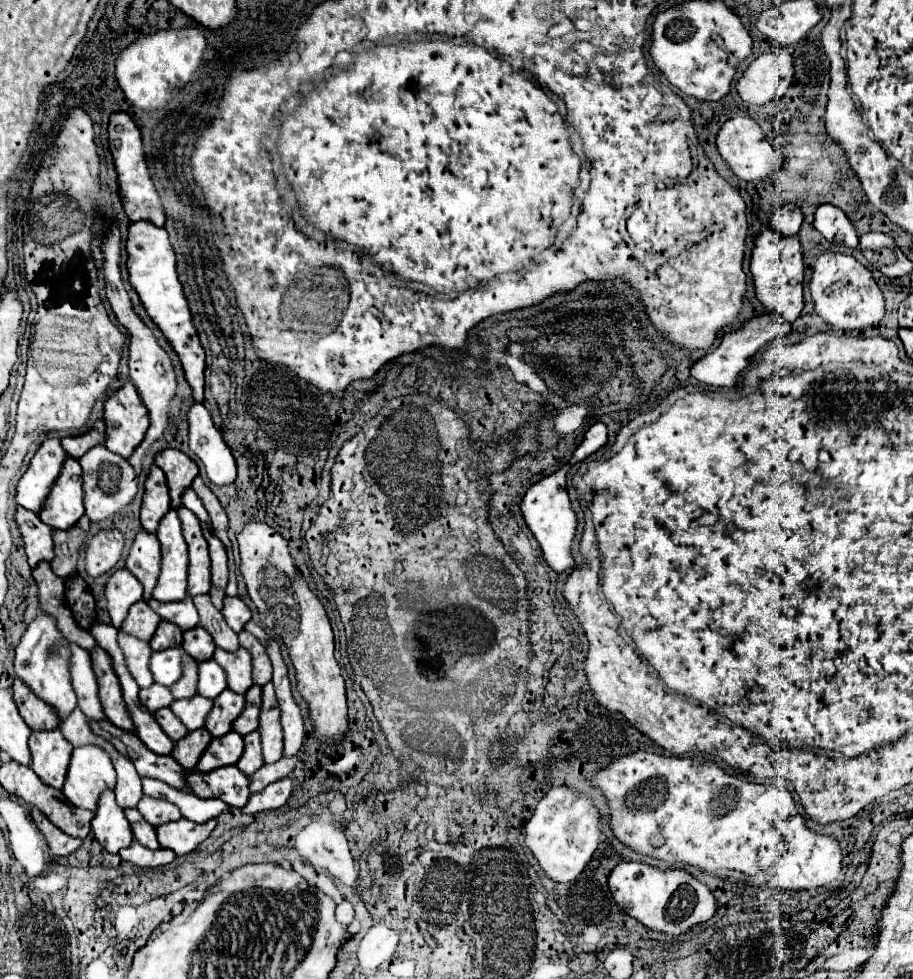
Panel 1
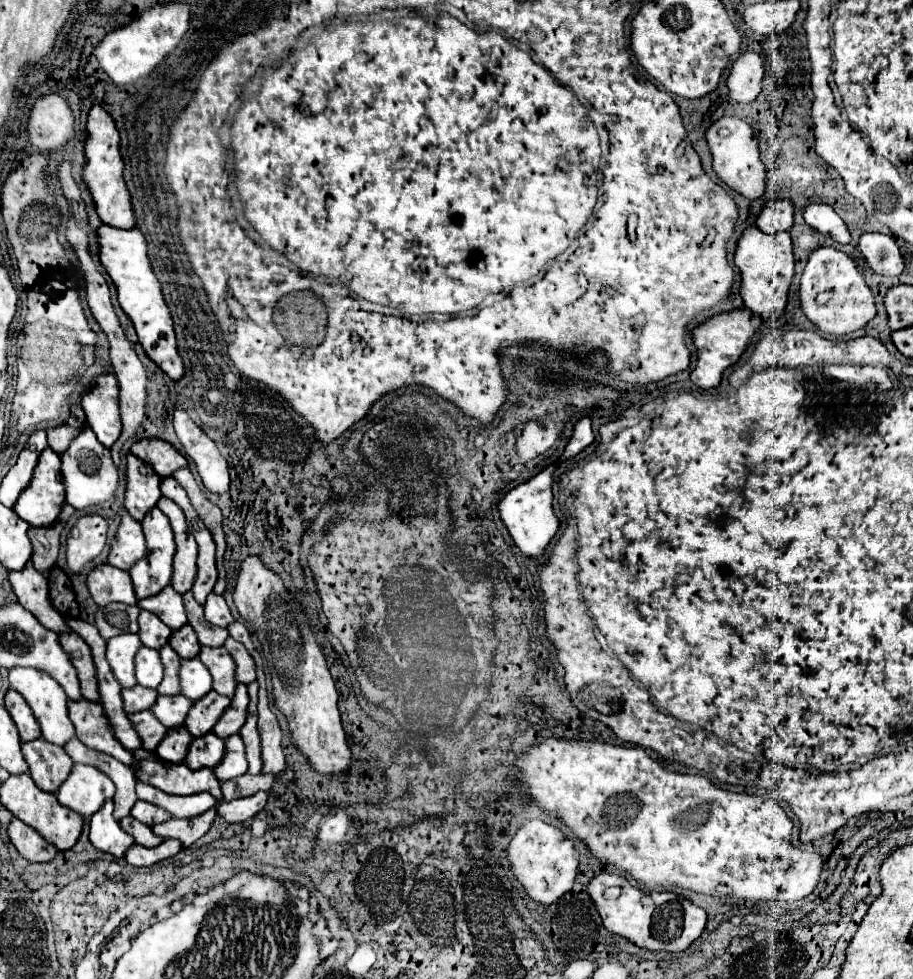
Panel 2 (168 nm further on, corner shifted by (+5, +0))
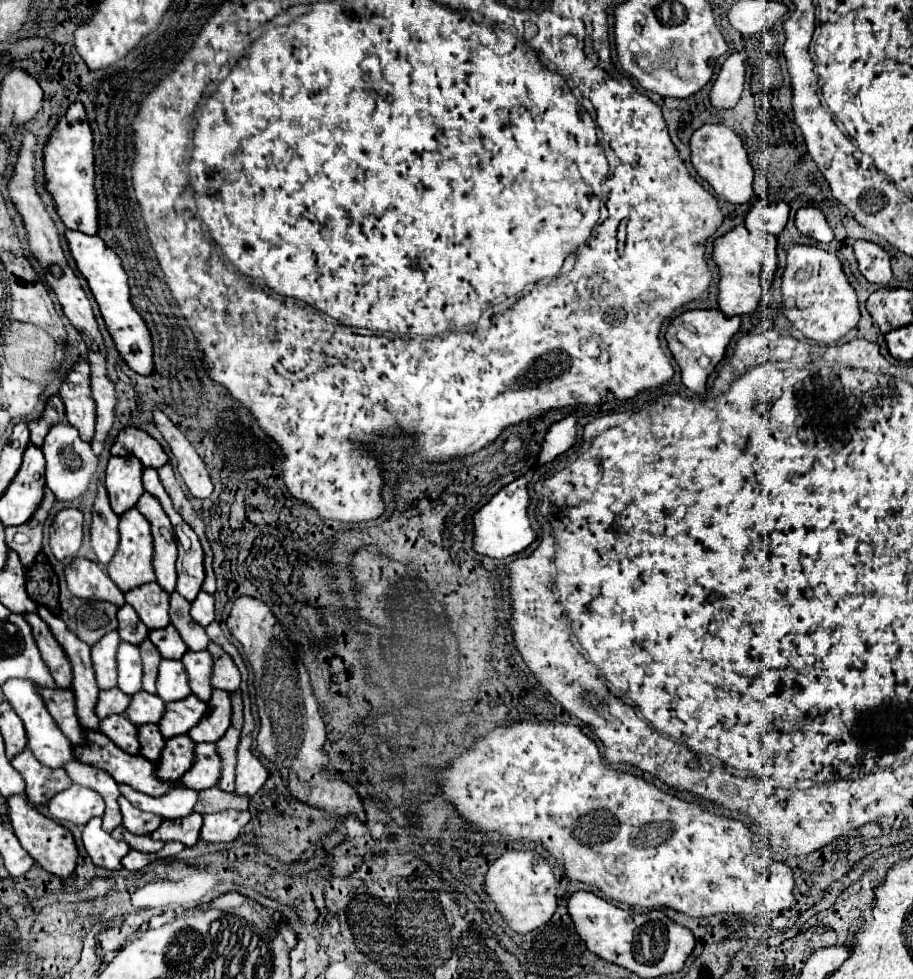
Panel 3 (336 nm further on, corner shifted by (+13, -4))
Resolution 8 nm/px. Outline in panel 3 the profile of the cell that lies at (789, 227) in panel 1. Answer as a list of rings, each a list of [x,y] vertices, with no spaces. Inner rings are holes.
[[[760,198],[752,204],[746,216],[746,228],[750,232],[780,234],[788,222],[788,204],[780,198]]]

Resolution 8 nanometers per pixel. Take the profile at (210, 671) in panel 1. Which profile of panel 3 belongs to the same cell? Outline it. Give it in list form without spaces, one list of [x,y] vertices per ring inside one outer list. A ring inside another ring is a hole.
[[[162,660],[158,668],[158,696],[164,702],[176,702],[190,696],[190,684],[186,682],[186,668],[180,660]]]

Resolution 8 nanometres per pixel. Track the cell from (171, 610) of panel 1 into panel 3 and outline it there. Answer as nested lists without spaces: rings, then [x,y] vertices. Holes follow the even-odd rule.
[[[156,582],[138,586],[124,594],[126,602],[138,612],[140,620],[150,628],[164,628],[170,624],[168,616],[168,592],[164,592]]]

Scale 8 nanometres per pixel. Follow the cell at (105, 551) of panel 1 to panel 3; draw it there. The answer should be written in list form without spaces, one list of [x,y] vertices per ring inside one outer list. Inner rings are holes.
[[[64,508],[56,514],[50,530],[50,548],[56,560],[64,562],[78,554],[84,538],[84,516],[76,508]]]

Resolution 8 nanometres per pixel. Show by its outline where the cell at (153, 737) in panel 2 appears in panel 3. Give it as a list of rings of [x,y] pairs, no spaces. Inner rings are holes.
[[[116,714],[110,718],[100,720],[100,730],[122,750],[128,754],[138,754],[140,752],[140,742],[138,742],[138,728],[128,722],[124,714]]]

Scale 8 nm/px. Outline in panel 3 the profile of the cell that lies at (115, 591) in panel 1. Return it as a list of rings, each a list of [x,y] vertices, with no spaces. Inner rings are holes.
[[[74,558],[70,564],[66,564],[66,582],[70,592],[78,598],[104,600],[116,606],[126,604],[122,590],[114,586],[106,570],[100,564],[90,562],[86,558]]]

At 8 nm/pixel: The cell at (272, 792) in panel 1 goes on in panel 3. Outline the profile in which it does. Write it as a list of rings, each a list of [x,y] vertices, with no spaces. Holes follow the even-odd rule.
[[[226,810],[204,816],[200,838],[206,842],[232,842],[250,822],[248,810]]]

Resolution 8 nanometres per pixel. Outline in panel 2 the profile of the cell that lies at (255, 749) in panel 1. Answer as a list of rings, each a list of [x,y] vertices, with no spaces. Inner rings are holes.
[[[230,736],[224,740],[224,758],[222,762],[214,768],[214,776],[224,782],[236,776],[246,774],[246,756],[244,756],[244,746],[238,736]]]

